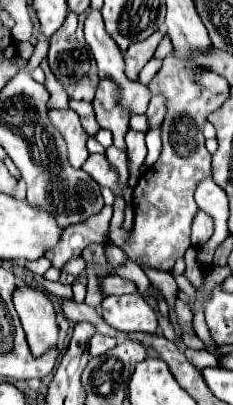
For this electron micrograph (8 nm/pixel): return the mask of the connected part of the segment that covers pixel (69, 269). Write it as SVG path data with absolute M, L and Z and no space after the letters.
M82 256L72 258L64 267L63 271L74 276L80 275L86 268L86 262Z

